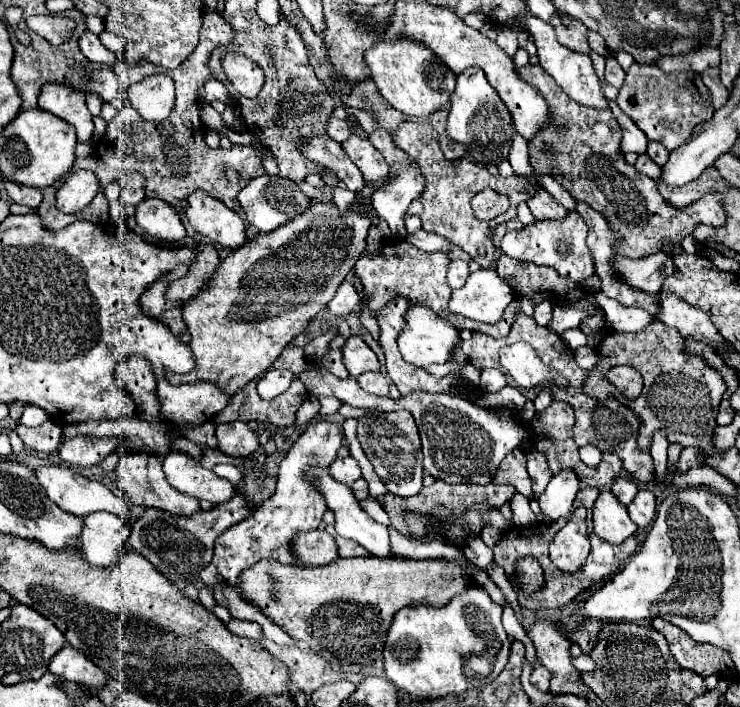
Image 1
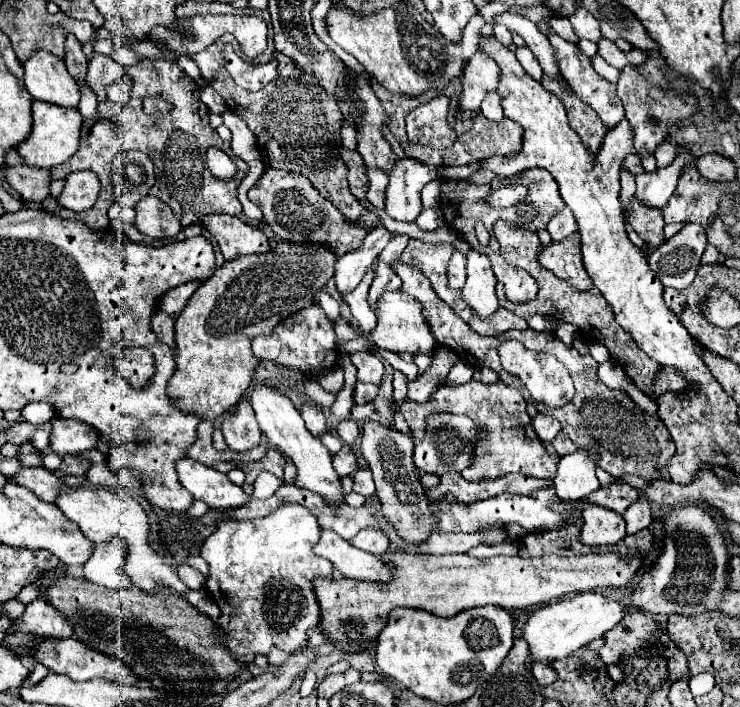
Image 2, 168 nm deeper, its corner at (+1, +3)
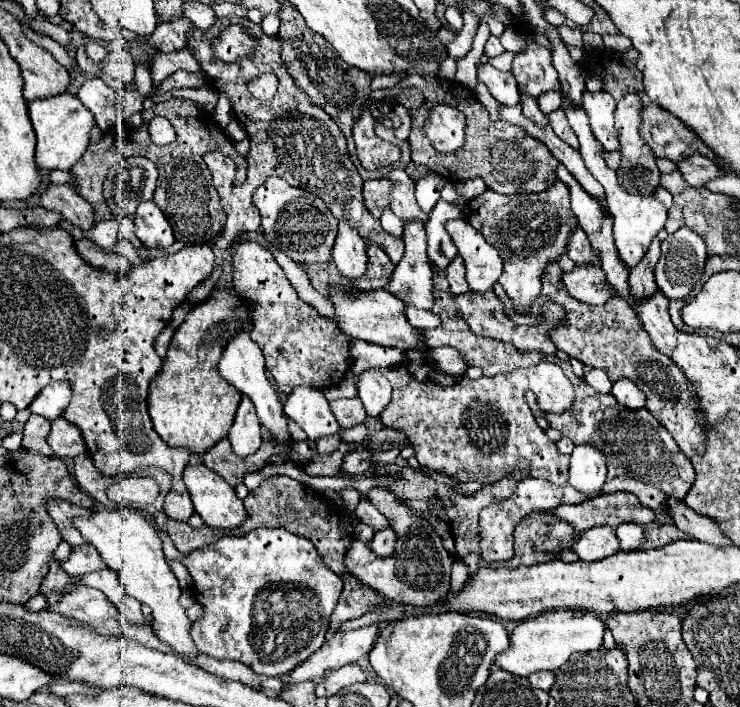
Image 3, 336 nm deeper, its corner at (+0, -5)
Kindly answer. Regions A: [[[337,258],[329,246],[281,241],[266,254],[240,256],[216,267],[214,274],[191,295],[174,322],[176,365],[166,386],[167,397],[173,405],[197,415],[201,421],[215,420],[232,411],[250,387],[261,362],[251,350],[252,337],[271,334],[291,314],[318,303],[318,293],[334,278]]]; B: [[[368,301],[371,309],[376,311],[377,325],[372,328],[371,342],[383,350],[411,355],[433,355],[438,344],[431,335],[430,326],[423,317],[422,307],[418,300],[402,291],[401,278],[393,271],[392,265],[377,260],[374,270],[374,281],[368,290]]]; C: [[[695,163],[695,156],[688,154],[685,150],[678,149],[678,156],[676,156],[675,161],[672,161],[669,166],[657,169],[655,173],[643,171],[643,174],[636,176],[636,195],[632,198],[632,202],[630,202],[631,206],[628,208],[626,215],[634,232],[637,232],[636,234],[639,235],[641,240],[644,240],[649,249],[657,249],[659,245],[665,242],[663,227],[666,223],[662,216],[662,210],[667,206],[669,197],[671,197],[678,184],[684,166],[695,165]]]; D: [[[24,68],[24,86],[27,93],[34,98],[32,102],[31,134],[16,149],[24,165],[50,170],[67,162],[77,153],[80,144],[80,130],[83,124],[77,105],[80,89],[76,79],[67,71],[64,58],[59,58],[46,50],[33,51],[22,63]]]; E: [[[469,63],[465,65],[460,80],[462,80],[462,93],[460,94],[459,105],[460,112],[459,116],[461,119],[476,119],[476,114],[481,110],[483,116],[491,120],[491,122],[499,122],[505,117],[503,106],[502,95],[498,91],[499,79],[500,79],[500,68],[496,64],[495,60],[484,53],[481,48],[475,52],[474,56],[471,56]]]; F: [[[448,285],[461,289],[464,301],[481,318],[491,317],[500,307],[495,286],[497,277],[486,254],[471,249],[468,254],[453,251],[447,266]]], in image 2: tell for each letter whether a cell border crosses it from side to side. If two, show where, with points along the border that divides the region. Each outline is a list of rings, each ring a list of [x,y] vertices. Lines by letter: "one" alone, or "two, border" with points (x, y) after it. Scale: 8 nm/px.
A: one
B: two, border (401, 291), (398, 289), (385, 291), (376, 300), (376, 310)
C: two, border (635, 196), (643, 205), (658, 208), (661, 211)
D: two, border (34, 100), (48, 101), (59, 106), (76, 107)
E: two, border (497, 89), (490, 90), (482, 98), (479, 109)
F: two, border (466, 255), (465, 281), (461, 289)

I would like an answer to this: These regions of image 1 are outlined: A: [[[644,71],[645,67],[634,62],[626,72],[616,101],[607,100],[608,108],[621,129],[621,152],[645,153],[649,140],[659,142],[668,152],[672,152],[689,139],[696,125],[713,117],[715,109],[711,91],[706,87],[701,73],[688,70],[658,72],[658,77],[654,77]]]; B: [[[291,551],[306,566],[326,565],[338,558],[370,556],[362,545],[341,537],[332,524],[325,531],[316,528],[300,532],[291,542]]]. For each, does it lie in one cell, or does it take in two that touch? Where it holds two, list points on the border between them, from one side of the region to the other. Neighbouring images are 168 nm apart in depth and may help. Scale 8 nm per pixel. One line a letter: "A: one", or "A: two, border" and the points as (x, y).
A: two, border (616, 101), (616, 104), (648, 140)
B: two, border (325, 531), (333, 538), (336, 545), (336, 553), (339, 557)

